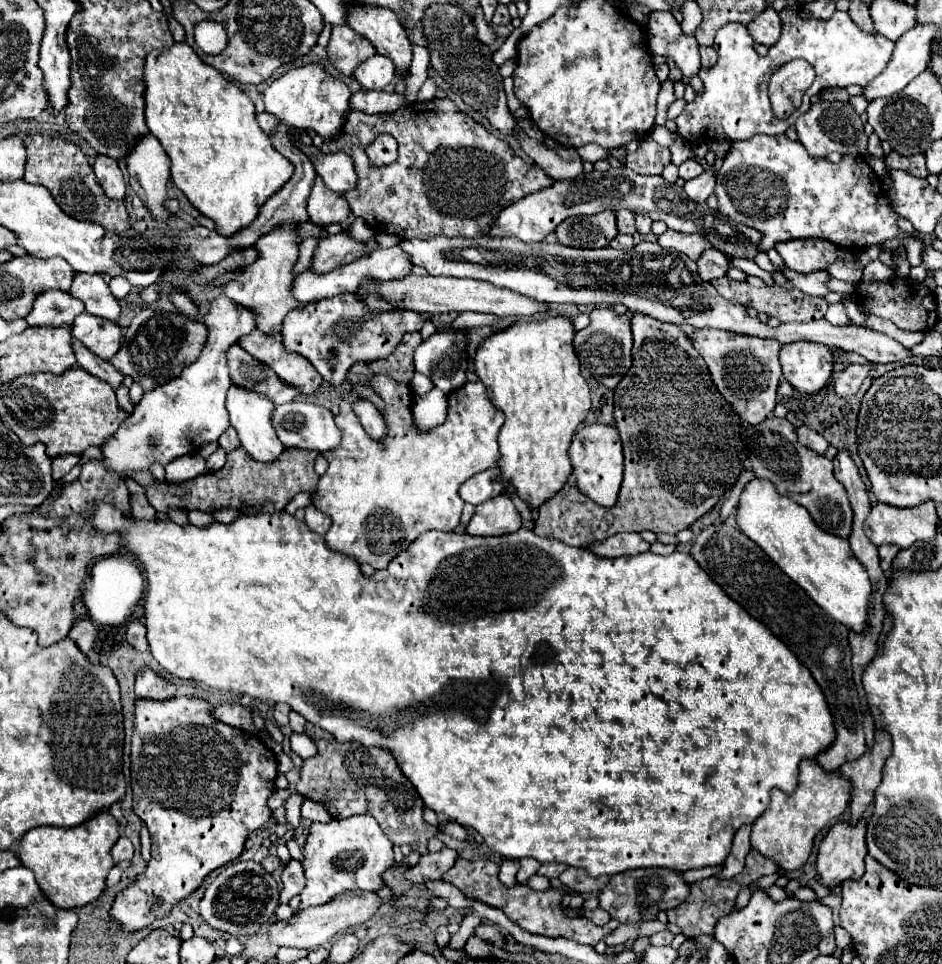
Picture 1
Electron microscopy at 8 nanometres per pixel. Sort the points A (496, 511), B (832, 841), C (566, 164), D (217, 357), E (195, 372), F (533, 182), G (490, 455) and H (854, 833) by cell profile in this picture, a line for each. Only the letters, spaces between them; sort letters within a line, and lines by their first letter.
A
B H
C
D E
F
G

